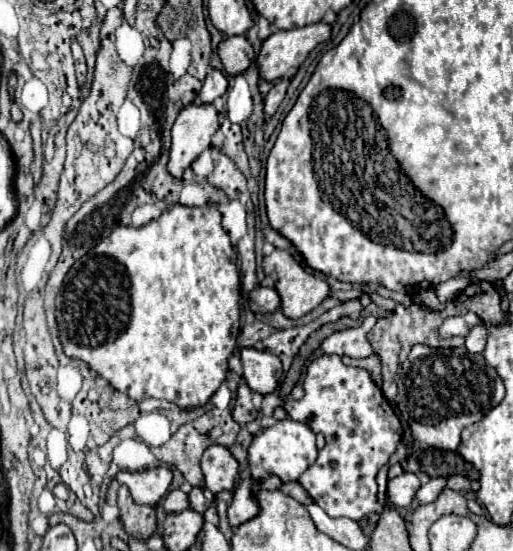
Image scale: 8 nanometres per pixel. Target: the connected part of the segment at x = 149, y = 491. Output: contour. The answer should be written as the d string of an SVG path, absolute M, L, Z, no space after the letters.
M157 466L153 470L141 470L141 472L123 470L115 478L119 484L125 484L129 488L135 504L155 506L167 494L173 474L167 466Z

